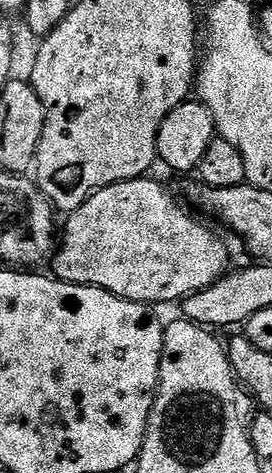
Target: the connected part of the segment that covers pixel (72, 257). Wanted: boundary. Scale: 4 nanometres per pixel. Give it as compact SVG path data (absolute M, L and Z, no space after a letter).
M149 179L128 180L100 188L83 206L68 213L66 220L69 221L66 224L64 221L59 247L51 260L56 279L102 288L124 300L158 306L183 302L230 271L228 242L215 229L208 228L200 215L194 214L184 203L181 205L159 181Z

